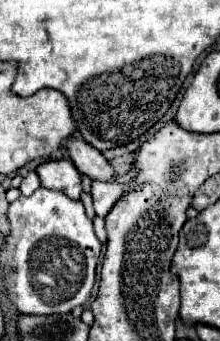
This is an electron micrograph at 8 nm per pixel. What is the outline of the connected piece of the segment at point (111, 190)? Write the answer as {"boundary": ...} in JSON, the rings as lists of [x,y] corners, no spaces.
{"boundary":[[[94,181],[92,183],[92,199],[94,199],[94,209],[96,209],[96,215],[98,217],[104,217],[114,201],[118,201],[118,197],[122,197],[124,191],[128,191],[130,187],[128,185],[120,185],[120,183],[104,183],[104,181]]]}

